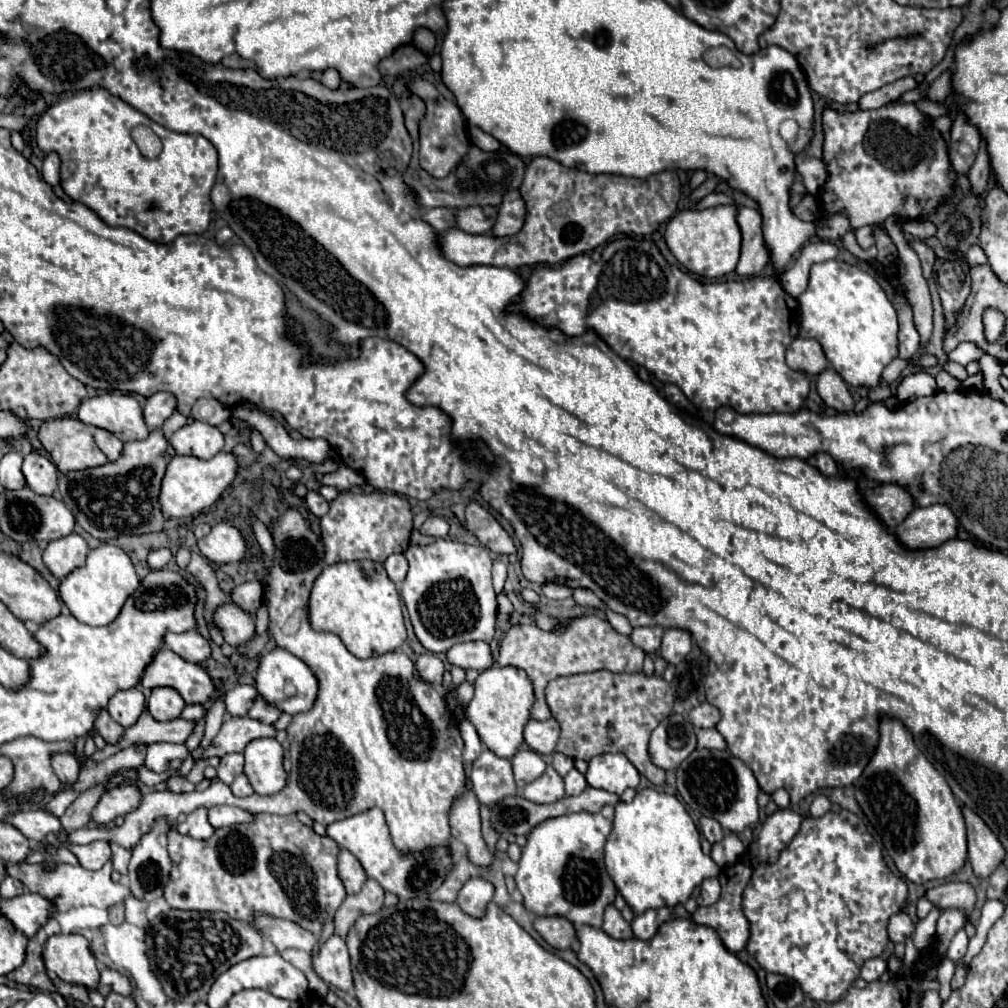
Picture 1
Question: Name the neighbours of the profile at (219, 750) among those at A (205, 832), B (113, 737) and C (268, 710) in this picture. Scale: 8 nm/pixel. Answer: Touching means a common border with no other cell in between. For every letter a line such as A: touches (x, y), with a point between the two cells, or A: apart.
A: apart
B: apart
C: touches (259, 720)

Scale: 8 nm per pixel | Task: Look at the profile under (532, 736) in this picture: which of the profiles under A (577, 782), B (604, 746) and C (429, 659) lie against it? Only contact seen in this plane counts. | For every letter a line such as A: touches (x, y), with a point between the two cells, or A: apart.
A: apart
B: touches (560, 732)
C: apart

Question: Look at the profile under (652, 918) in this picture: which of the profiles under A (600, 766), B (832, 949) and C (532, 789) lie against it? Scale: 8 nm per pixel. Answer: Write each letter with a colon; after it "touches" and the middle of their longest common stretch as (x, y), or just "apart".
A: apart
B: apart
C: apart

